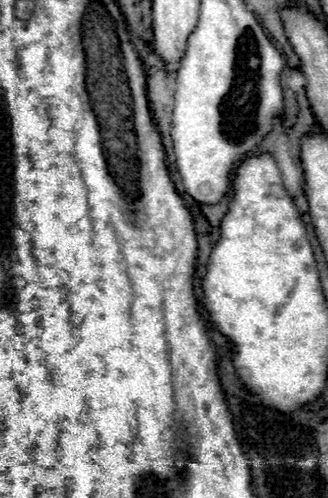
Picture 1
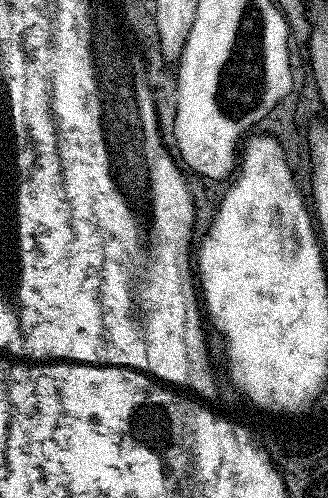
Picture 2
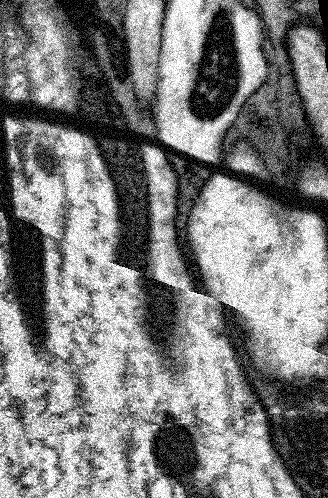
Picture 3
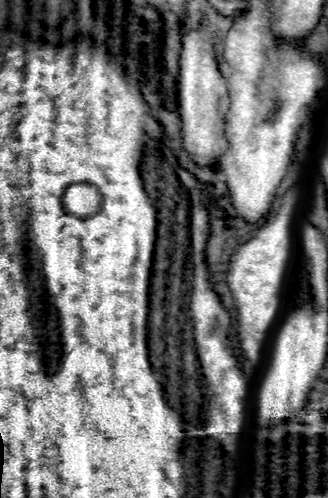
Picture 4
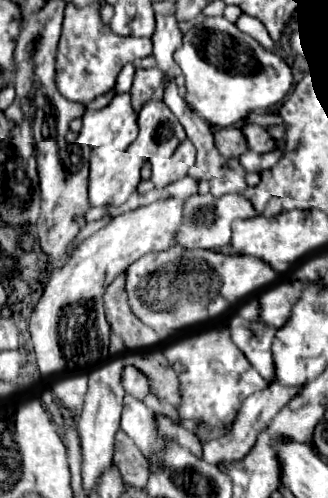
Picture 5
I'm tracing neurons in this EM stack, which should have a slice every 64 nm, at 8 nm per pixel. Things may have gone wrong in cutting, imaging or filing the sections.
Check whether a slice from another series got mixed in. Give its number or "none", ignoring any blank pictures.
5

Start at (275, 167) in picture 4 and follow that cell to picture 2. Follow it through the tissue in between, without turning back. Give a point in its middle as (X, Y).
(235, 67)

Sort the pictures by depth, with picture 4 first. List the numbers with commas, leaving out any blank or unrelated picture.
4, 3, 2, 1

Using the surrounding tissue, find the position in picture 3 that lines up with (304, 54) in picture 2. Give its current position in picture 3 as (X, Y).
(276, 40)

